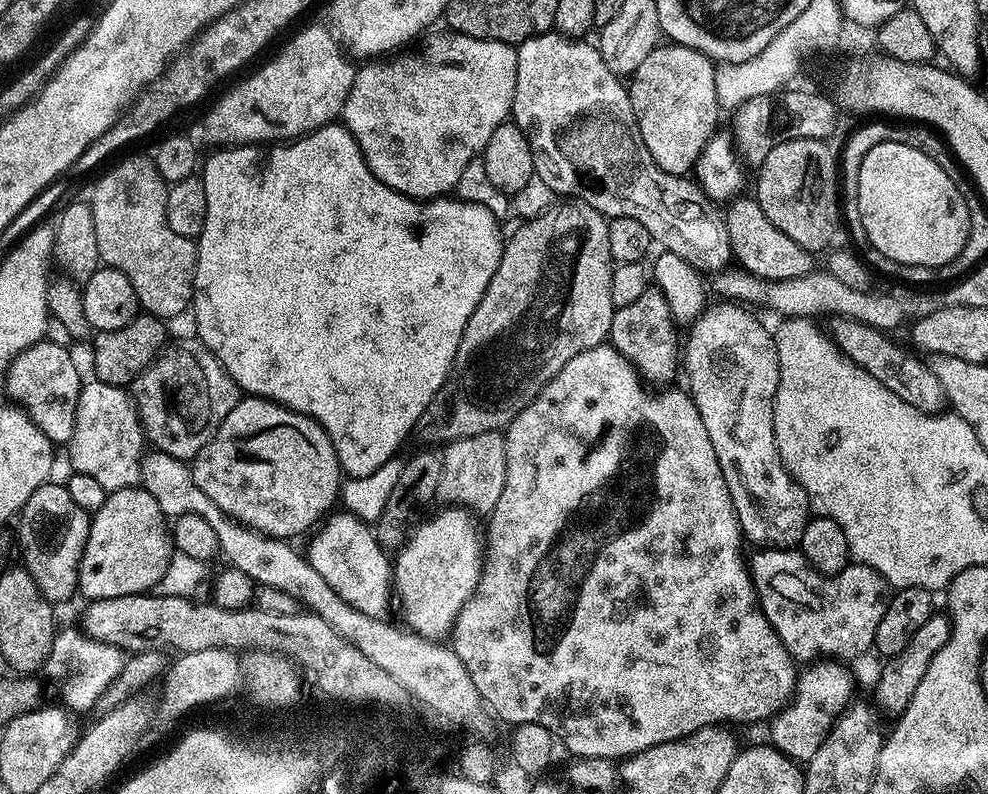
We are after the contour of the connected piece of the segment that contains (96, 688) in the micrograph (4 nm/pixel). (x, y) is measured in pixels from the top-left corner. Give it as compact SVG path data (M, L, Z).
M74 626L73 628L61 627L52 643L46 672L64 680L63 707L73 713L82 712L86 708L90 710L95 707L96 700L102 695L103 690L122 670L125 659L125 653L115 648L113 644L100 644L97 640L85 636L83 631Z

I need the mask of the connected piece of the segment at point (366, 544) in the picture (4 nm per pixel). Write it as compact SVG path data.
M351 514L336 515L329 515L323 527L315 533L317 536L313 538L312 545L306 549L308 560L314 570L318 570L318 574L330 582L332 589L346 603L354 606L354 610L387 617L388 603L392 598L394 600L393 561L386 549L376 541L376 533L367 523Z

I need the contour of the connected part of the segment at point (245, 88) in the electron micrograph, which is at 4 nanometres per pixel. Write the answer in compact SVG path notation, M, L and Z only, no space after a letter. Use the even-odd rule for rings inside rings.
M324 28L302 29L269 64L234 85L204 116L204 136L216 144L212 146L268 146L273 142L291 142L333 123L344 111L344 103L356 81L357 65L346 55L337 37L329 29L328 32Z

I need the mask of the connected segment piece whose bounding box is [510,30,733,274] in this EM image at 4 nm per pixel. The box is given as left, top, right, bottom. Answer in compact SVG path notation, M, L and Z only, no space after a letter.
M553 30L543 32L542 35L535 36L529 40L523 40L516 48L518 74L516 75L514 102L512 103L510 116L514 123L523 130L526 138L530 142L530 150L532 151L534 166L536 167L534 173L535 179L546 182L546 186L550 186L553 194L560 195L561 192L564 195L561 197L575 198L582 201L583 204L594 206L594 210L598 210L605 218L625 216L626 218L634 218L638 222L642 222L642 226L646 226L646 230L650 230L653 241L663 251L672 252L702 274L714 274L719 270L725 269L733 259L733 254L732 247L730 246L730 234L726 234L726 222L724 221L721 209L716 209L719 207L706 195L704 189L700 187L695 179L689 178L688 176L675 176L674 174L670 174L666 170L662 170L658 166L658 162L654 162L654 158L650 158L650 150L646 150L646 142L642 142L642 134L638 130L634 106L628 97L628 89L625 81L621 77L615 76L610 70L610 66L606 66L606 62L602 62L602 54L595 43L584 43L588 42L577 42L575 39L561 36L559 32Z

